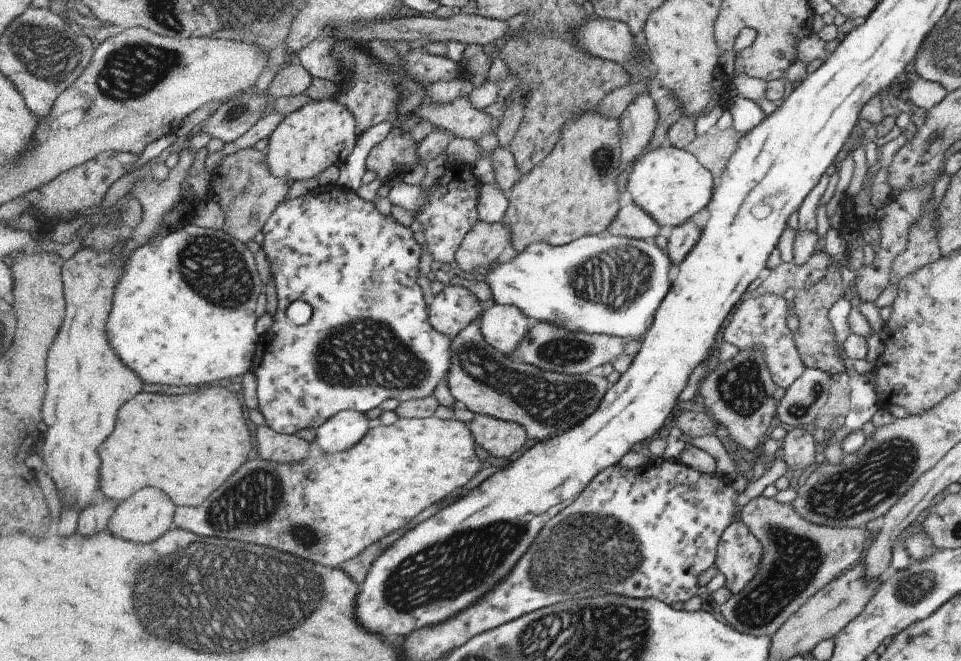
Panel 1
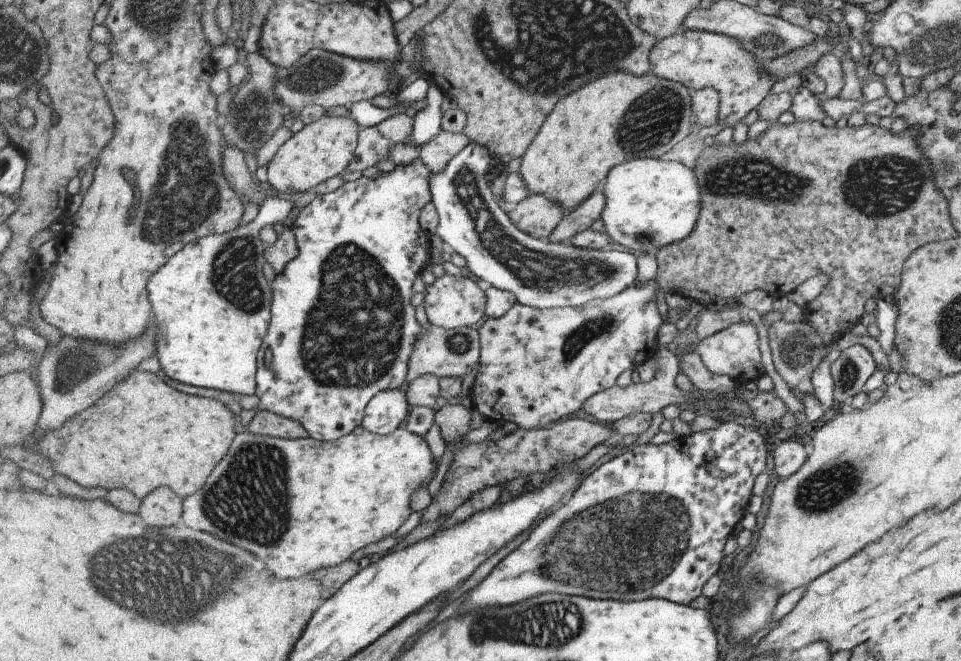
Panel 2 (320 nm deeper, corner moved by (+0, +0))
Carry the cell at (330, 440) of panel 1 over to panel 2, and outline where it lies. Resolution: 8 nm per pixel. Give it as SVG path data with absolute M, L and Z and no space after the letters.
M401 388L379 391L367 405L363 428L379 435L389 435L397 430L410 410L408 393Z

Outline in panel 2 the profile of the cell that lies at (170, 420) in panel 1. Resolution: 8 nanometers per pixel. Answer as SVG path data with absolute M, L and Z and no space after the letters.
M137 369L60 429L49 431L28 451L46 456L55 472L81 486L131 488L144 499L159 486L169 486L181 496L201 490L235 438L235 420L223 402L173 392L173 386L161 376Z

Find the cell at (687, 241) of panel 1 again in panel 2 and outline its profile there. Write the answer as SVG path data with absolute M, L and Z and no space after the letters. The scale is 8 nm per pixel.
M655 278L644 287L627 287L622 293L610 299L595 299L594 301L588 302L587 305L581 305L579 307L569 305L567 307L540 309L529 305L522 305L518 302L505 316L498 319L488 318L479 329L482 340L480 370L469 391L469 396L472 397L475 408L479 409L490 421L499 424L515 422L521 429L547 427L561 419L581 413L584 404L594 394L613 388L615 384L617 384L617 378L619 378L625 370L634 370L639 364L647 362L647 360L653 358L653 355L658 352L657 332L659 332L659 328L661 328L661 324L663 324L663 318L661 318L661 314L659 314L659 310L657 310L657 302L655 302L655 298L653 298L653 294L657 291L661 290Z

